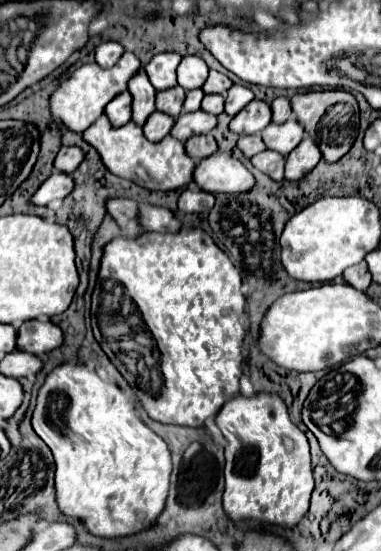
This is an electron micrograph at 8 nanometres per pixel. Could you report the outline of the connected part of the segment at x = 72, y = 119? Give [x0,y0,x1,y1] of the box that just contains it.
[52,51,142,131]

